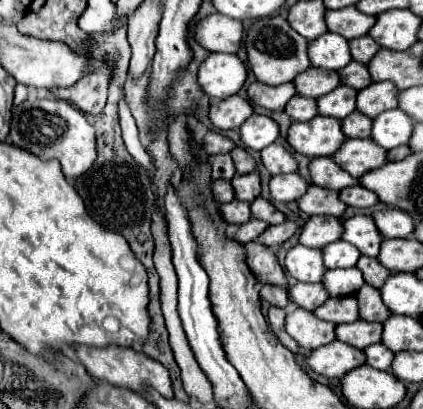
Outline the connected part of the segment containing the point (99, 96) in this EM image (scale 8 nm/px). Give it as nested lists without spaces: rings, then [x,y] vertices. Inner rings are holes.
[[[91,60],[85,76],[69,88],[51,88],[55,98],[75,104],[79,110],[99,114],[107,102],[107,86],[111,78],[111,66],[103,60]]]

